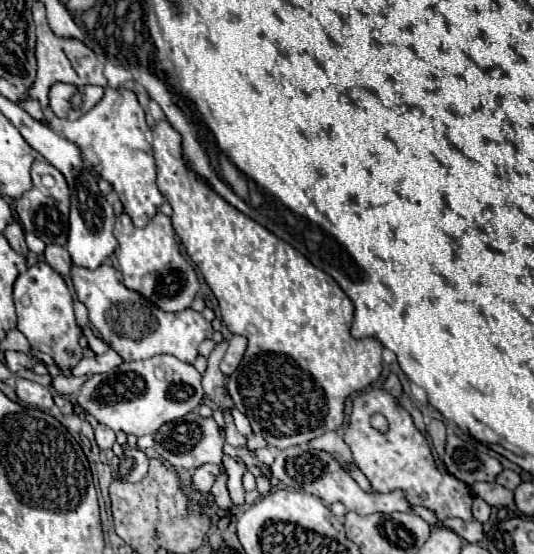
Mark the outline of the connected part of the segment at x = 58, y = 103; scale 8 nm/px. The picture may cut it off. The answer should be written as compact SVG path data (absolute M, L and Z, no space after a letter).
M55 82L49 88L49 106L59 118L77 120L103 98L101 86L73 86Z

